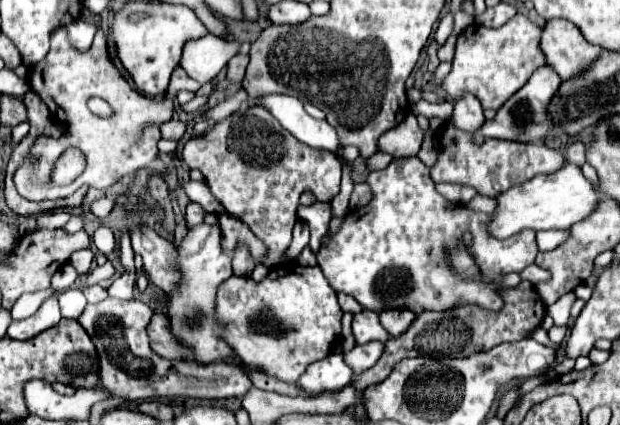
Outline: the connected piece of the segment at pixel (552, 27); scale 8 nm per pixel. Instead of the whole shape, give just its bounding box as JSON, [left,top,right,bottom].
[542,20,602,82]

